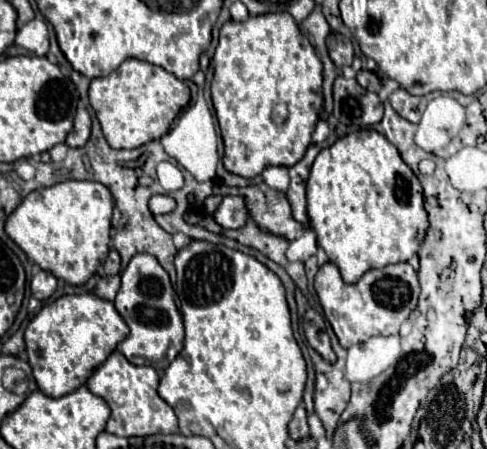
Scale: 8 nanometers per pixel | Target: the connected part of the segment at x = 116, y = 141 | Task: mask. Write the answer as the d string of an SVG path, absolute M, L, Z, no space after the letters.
M127 58L109 76L93 78L89 86L91 108L101 122L103 136L113 148L137 148L149 140L159 140L181 108L189 104L189 98L191 94L185 82L159 66L137 58Z

